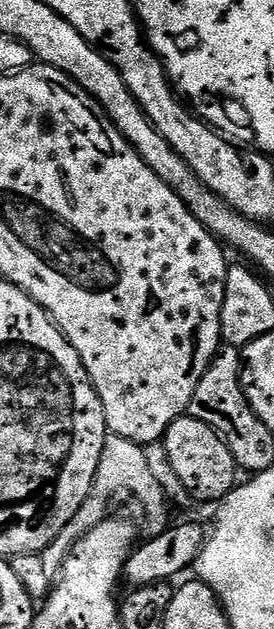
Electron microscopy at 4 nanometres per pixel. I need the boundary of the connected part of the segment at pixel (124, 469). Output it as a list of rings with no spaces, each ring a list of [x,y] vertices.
[[[110,434],[105,437],[103,454],[100,455],[99,470],[96,472],[94,491],[96,494],[91,494],[85,500],[83,506],[76,512],[75,518],[56,536],[55,542],[40,553],[43,558],[43,567],[50,580],[60,575],[62,564],[74,545],[89,533],[95,525],[98,525],[101,520],[108,517],[107,500],[103,496],[125,496],[131,494],[141,504],[145,512],[150,533],[162,532],[169,526],[169,521],[167,521],[169,502],[164,490],[154,479],[152,473],[150,473],[145,449],[140,444],[135,444],[122,436]]]

